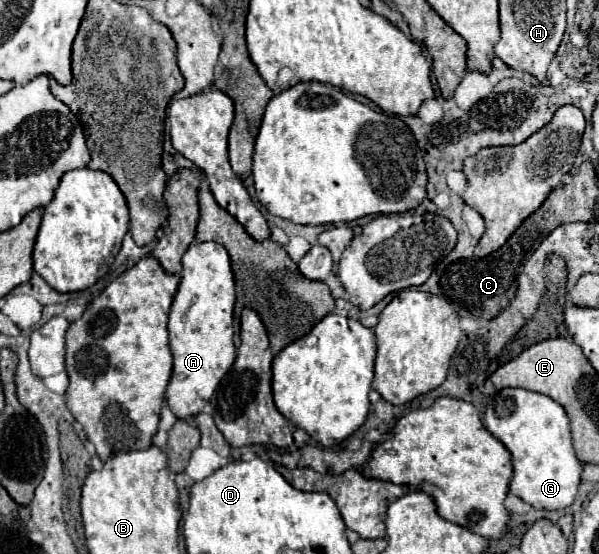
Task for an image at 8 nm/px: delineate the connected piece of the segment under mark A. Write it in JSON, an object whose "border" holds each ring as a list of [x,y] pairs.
{"border":[[[215,241],[191,243],[183,255],[181,283],[169,311],[173,375],[165,399],[179,419],[189,419],[203,409],[237,357],[233,342],[234,305],[235,279],[227,249]]]}

